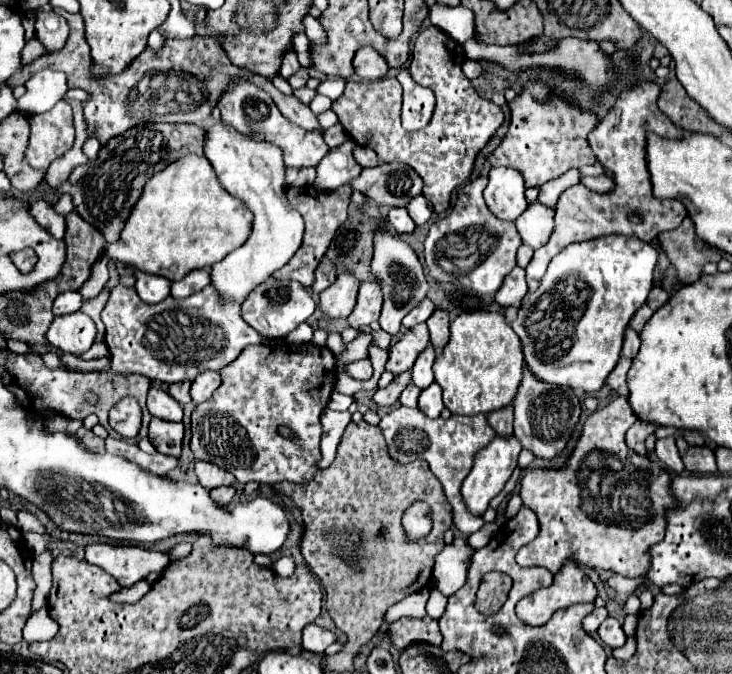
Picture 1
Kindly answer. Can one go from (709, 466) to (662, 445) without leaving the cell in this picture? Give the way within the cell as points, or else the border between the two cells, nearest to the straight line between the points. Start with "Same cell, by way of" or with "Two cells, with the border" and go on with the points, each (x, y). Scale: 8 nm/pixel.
Two cells, with the border (676, 437), (675, 441), (680, 456), (682, 457), (686, 473)

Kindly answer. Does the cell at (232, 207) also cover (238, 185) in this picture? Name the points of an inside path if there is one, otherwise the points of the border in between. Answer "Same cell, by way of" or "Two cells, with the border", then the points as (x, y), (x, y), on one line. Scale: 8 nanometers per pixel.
Two cells, with the border (203, 155), (214, 167), (220, 184), (230, 194), (246, 203), (253, 212), (252, 233), (248, 241), (237, 250), (231, 251), (220, 261)

